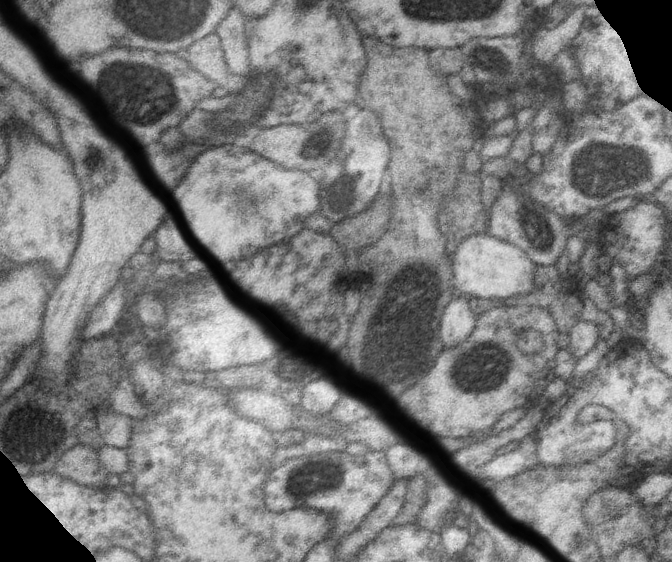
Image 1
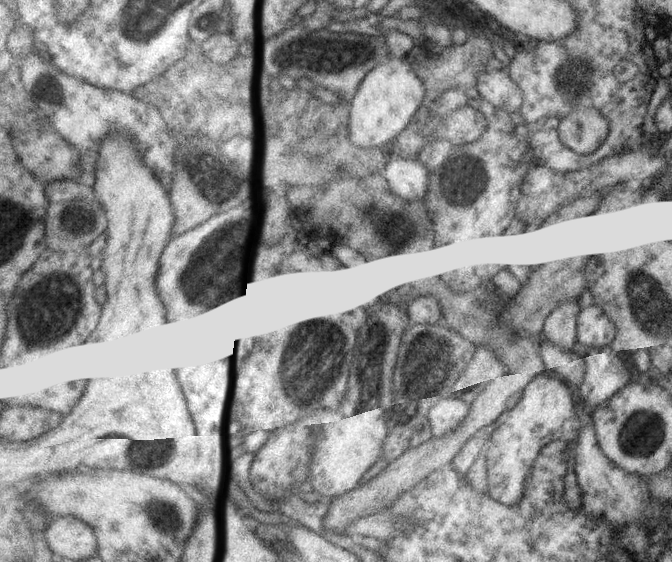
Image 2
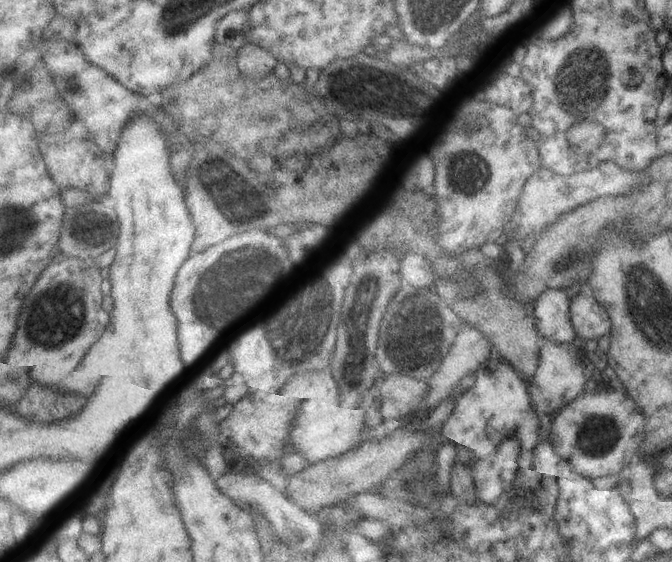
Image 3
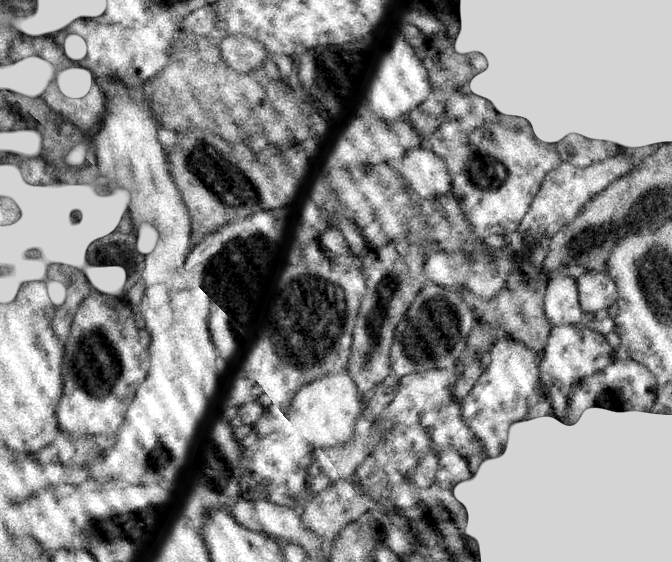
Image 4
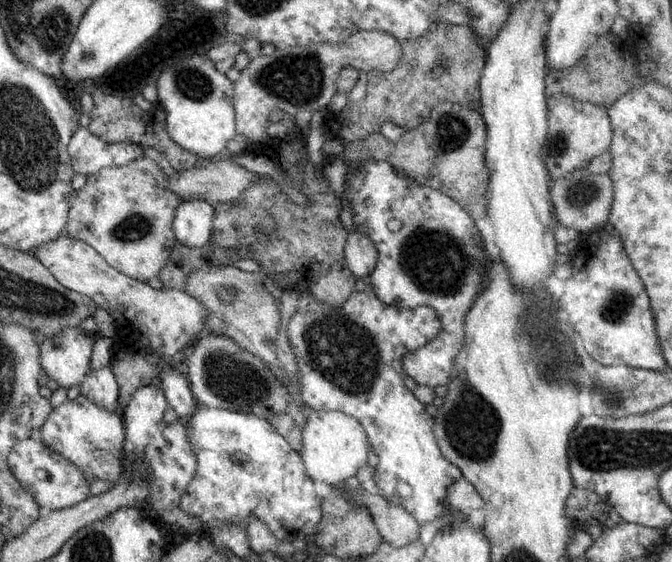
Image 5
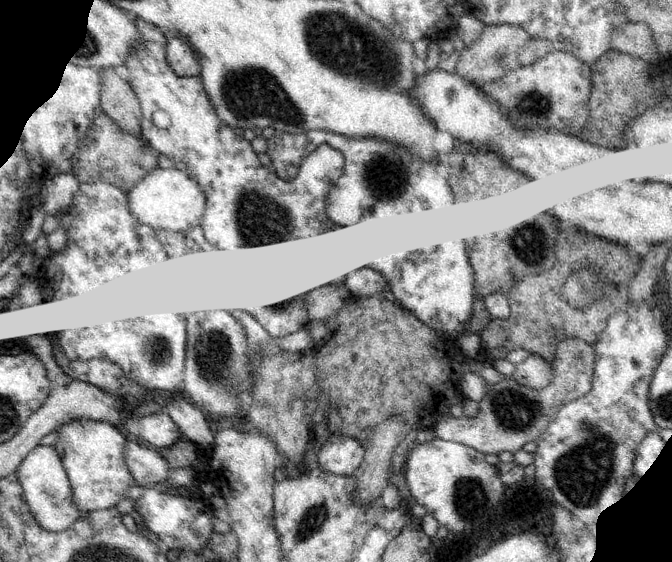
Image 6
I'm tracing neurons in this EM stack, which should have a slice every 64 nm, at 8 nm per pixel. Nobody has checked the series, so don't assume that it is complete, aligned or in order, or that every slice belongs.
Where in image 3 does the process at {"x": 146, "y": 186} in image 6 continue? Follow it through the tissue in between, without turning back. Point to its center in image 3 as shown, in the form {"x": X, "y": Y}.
{"x": 336, "y": 415}

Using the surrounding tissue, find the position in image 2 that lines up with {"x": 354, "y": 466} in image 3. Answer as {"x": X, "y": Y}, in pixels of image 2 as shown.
{"x": 378, "y": 491}

